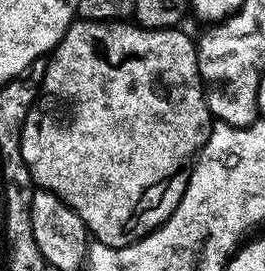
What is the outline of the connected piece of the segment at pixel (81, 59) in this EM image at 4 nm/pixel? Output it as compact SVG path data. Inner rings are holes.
M75 20L70 23L70 27L49 55L40 90L50 90L54 98L62 98L62 106L54 106L54 110L50 110L46 118L42 118L42 112L36 112L34 105L26 111L26 118L22 121L22 155L30 173L31 183L35 187L49 190L68 208L72 208L72 212L76 212L76 216L80 216L80 220L85 224L89 237L95 242L102 242L105 246L130 246L164 225L184 196L192 163L208 140L212 125L212 115L206 106L206 97L198 77L198 47L195 39L193 37L190 39L182 28L144 30L137 24L127 24L122 20L116 22Z

